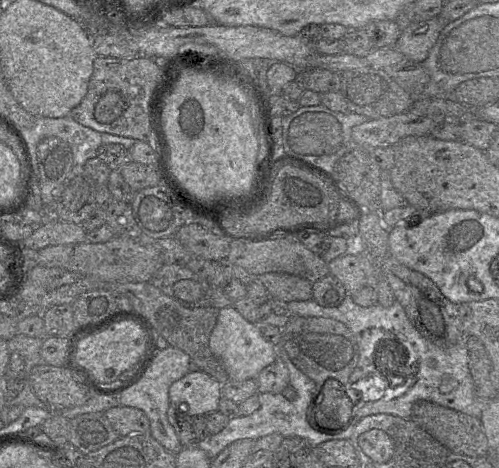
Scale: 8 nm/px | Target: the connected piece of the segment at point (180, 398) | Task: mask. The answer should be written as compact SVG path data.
M189 371L170 386L170 404L183 415L196 417L210 414L218 411L221 385L204 371Z

